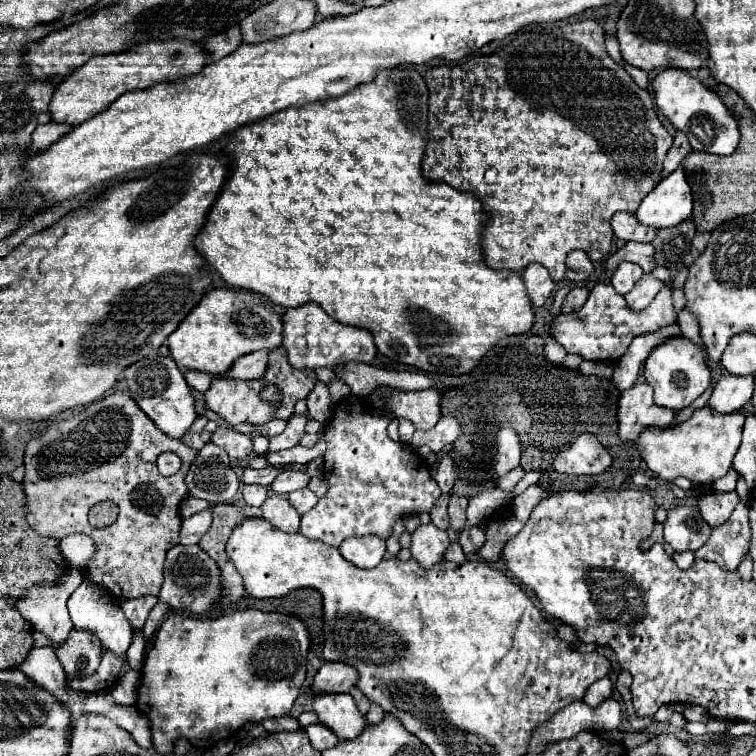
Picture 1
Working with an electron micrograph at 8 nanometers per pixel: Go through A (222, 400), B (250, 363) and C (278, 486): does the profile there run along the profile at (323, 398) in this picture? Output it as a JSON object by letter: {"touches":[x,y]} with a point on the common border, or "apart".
{"A":{"touches":[312,389]},"B":"apart","C":"apart"}

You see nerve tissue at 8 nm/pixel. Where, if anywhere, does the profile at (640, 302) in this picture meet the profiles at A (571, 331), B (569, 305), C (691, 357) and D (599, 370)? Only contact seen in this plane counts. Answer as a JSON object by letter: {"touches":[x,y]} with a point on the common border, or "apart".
{"A":{"touches":[642,309]},"B":"apart","C":"apart","D":"apart"}

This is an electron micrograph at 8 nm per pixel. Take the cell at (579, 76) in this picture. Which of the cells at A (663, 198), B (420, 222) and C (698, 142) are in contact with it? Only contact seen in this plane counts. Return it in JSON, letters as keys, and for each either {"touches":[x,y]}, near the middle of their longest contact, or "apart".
{"A":{"touches":[647,193]},"B":{"touches":[457,189]},"C":{"touches":[655,106]}}

